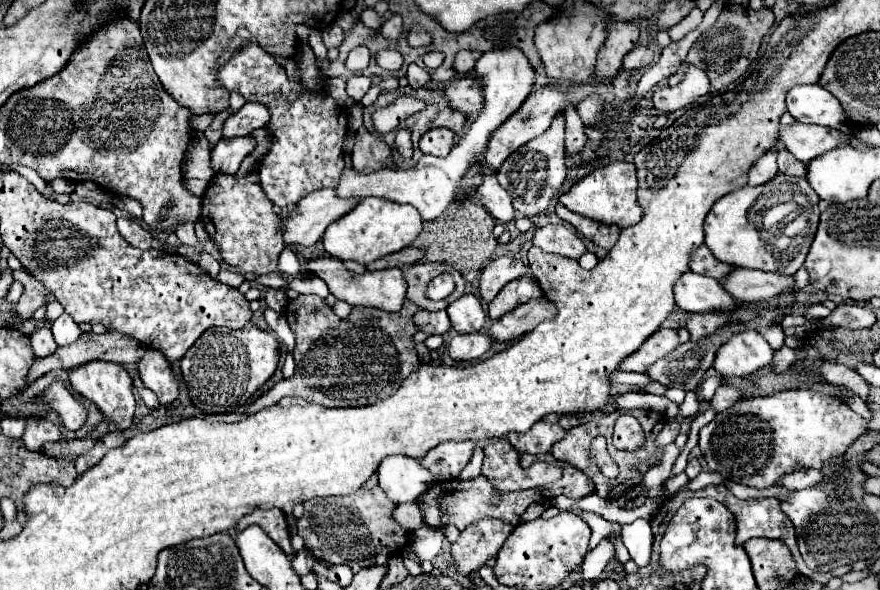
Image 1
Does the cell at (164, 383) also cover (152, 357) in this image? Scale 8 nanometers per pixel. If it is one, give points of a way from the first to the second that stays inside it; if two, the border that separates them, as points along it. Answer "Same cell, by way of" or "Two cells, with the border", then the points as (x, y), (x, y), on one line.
Same cell, by way of (152, 372)

